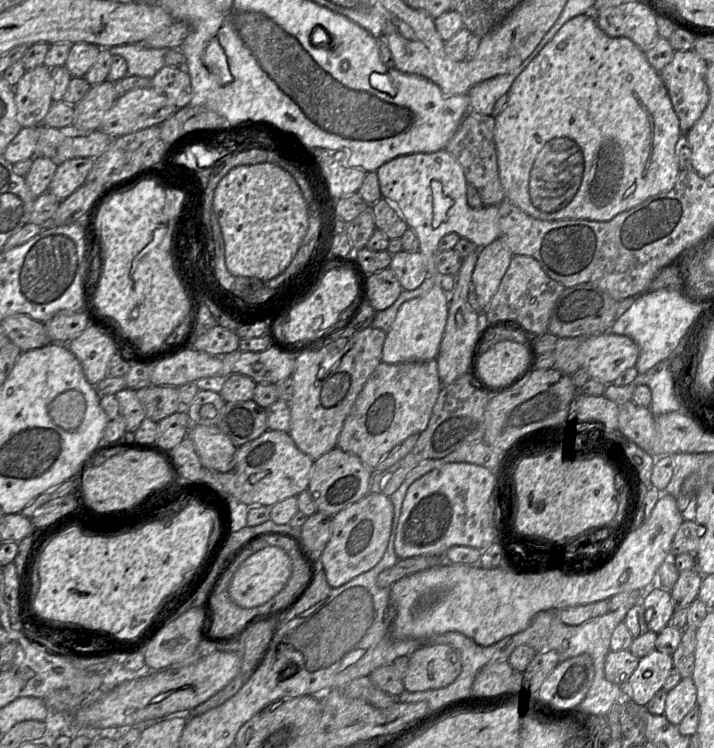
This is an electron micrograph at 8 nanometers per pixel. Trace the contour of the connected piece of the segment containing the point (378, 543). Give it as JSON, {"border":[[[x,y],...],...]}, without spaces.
{"border":[[[370,492],[332,516],[331,535],[319,559],[327,581],[338,588],[363,574],[382,559],[393,531],[393,505],[388,496]]]}

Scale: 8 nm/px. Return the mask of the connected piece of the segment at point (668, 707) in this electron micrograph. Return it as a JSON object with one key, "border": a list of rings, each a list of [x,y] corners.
{"border":[[[691,677],[682,680],[667,692],[664,716],[678,726],[684,717],[697,706],[697,689]]]}

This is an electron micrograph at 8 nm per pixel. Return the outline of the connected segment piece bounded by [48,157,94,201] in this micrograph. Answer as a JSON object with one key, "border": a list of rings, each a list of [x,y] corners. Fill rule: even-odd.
{"border":[[[73,158],[57,167],[49,185],[48,192],[54,194],[61,201],[69,197],[86,180],[94,164],[93,158]]]}

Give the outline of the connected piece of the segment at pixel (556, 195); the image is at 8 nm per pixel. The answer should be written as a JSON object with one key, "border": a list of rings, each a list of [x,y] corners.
{"border":[[[583,14],[567,21],[540,53],[516,78],[508,92],[503,111],[495,118],[495,144],[500,182],[505,199],[524,213],[540,220],[609,221],[630,210],[648,198],[670,191],[678,178],[680,166],[676,156],[676,143],[681,136],[680,121],[673,108],[668,91],[643,52],[626,37],[612,38],[598,26],[594,15]]]}

